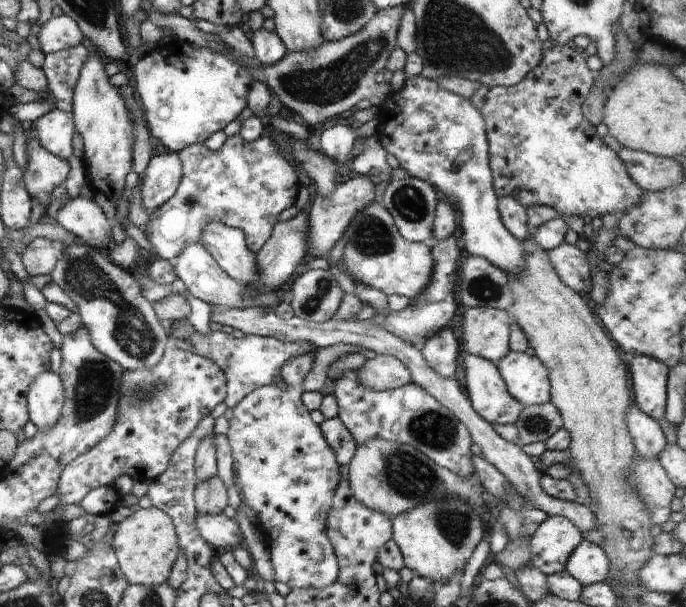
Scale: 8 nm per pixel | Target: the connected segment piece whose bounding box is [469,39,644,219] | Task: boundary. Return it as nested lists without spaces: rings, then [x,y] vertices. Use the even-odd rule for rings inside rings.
[[[547,39],[543,42],[542,54],[542,62],[518,84],[508,88],[481,84],[469,98],[485,122],[496,196],[514,197],[525,209],[534,205],[553,208],[563,219],[571,215],[601,218],[611,212],[627,213],[641,203],[644,191],[631,179],[620,157],[604,143],[581,111],[596,74],[588,68],[582,53],[572,46]]]

